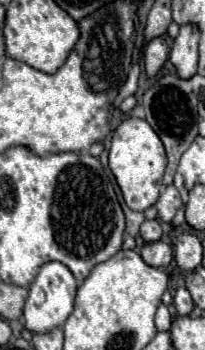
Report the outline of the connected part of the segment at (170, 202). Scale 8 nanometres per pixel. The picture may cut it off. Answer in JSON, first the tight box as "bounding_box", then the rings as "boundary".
{"bounding_box":[156,185,182,223],"boundary":[[[174,185],[164,187],[162,193],[160,193],[160,199],[158,199],[156,207],[158,207],[158,217],[160,217],[160,221],[170,223],[170,221],[174,219],[176,211],[182,207],[182,199],[180,199],[178,189],[176,189]]]}

